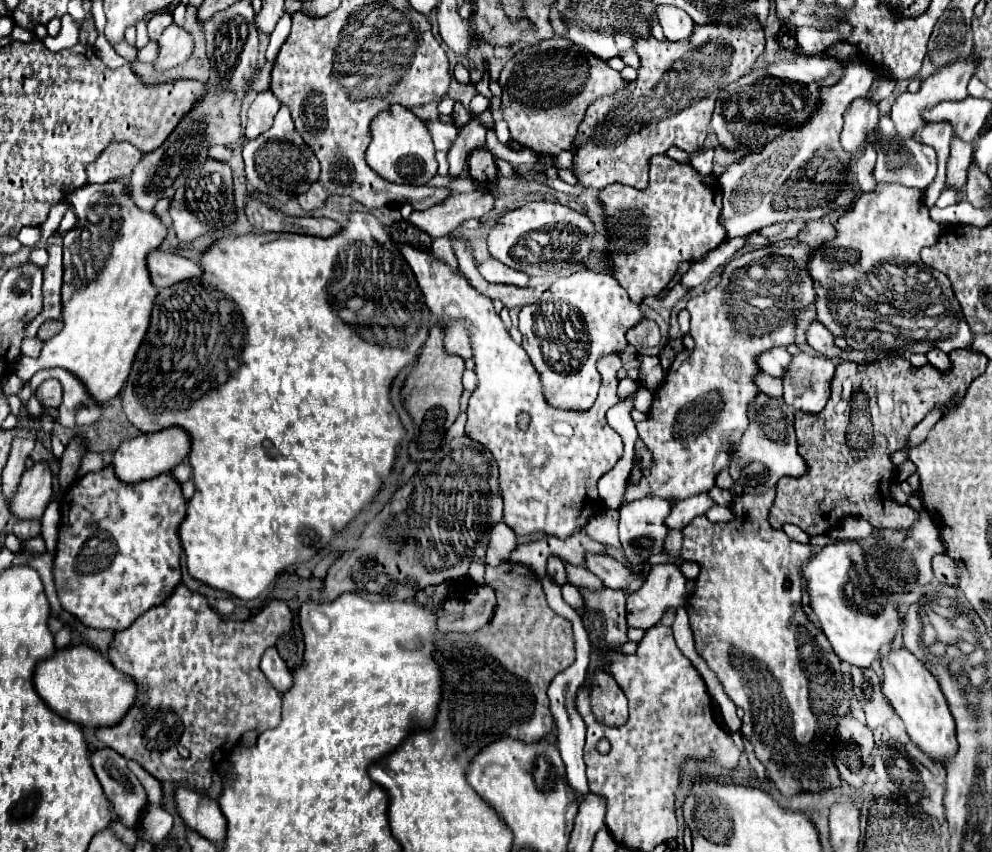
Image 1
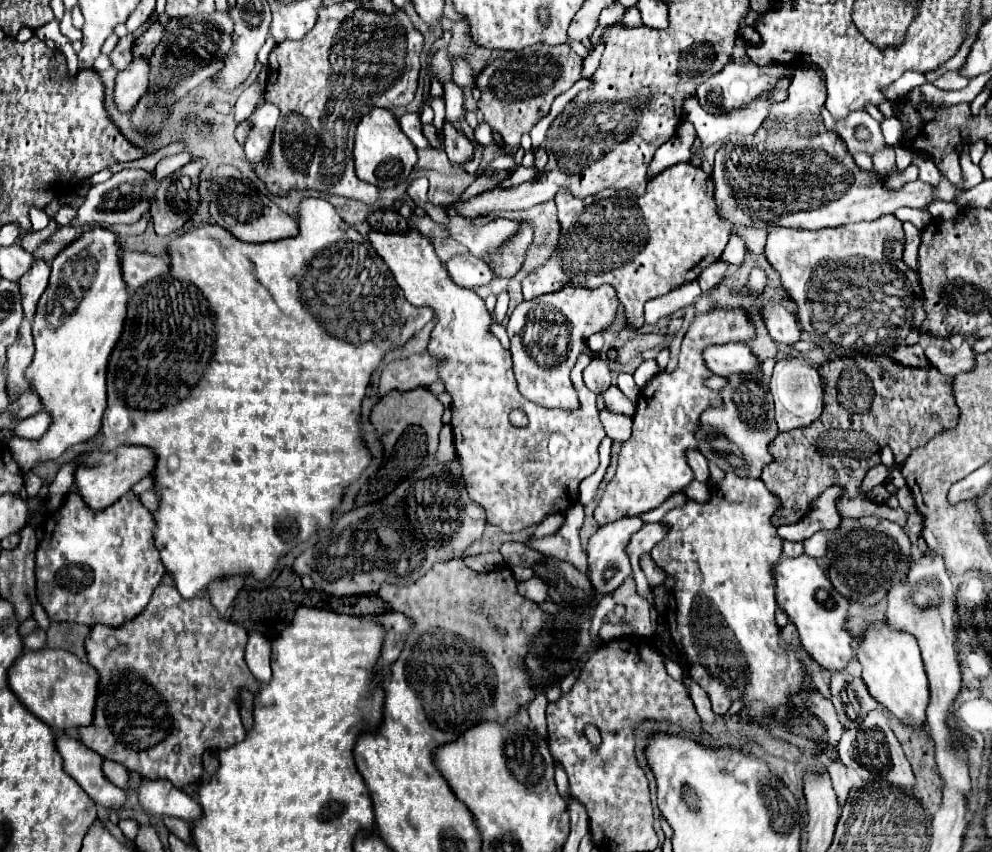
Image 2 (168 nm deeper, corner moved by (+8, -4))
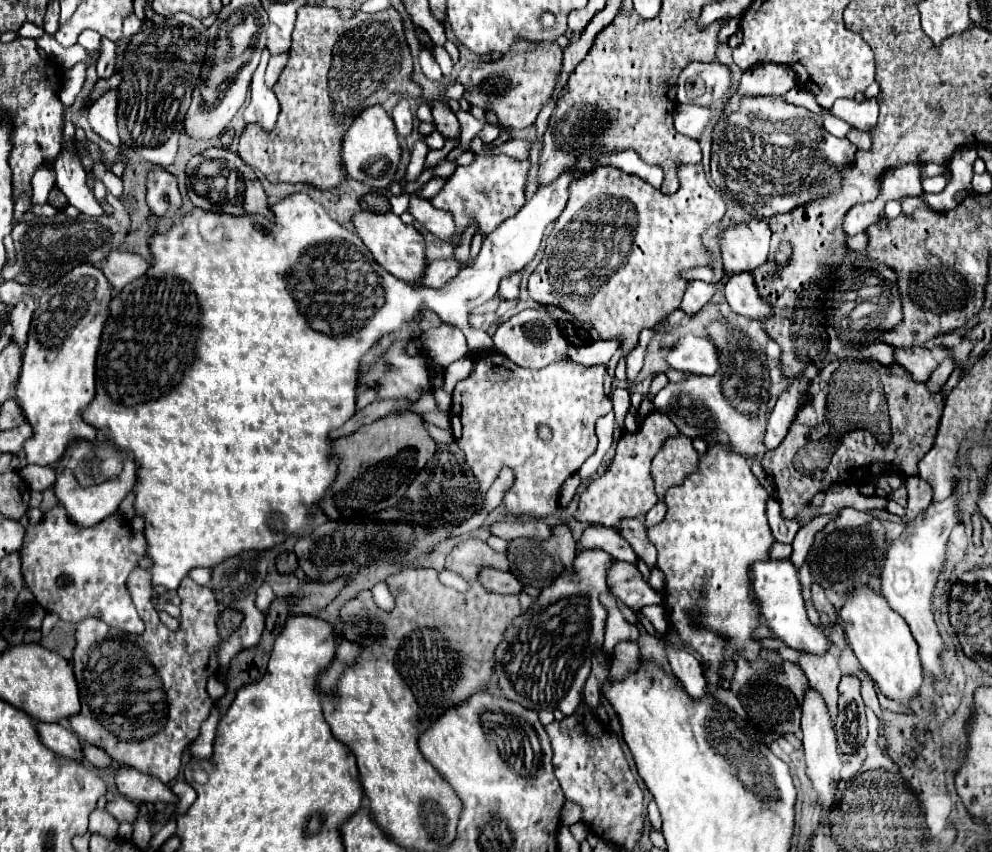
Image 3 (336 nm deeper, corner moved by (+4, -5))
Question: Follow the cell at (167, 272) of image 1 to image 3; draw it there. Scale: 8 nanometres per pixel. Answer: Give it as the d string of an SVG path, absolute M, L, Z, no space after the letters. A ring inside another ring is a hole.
M112 251L106 257L106 263L102 265L102 271L112 285L112 289L120 291L126 287L126 283L132 283L134 279L142 277L150 269L150 263L136 253L124 253L124 251Z

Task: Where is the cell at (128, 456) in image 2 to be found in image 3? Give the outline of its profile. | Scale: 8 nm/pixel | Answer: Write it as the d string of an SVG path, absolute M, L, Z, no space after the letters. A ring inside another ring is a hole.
M126 459L124 461L124 467L120 471L118 477L110 479L110 481L104 481L104 483L98 483L98 485L92 485L92 487L82 487L78 483L78 479L74 477L74 471L70 469L70 477L68 475L62 475L60 479L56 477L56 483L54 483L54 491L56 491L56 497L60 499L60 503L66 507L68 511L68 517L78 523L80 527L92 527L94 523L100 523L102 519L106 519L108 515L116 513L122 499L134 489L134 483L136 483L136 471L138 471L138 465L132 461L132 459Z

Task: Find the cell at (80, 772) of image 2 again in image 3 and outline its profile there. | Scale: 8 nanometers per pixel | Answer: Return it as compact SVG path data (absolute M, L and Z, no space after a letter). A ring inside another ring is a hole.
M38 723L38 735L42 739L42 743L52 749L54 753L74 759L74 761L82 761L82 743L78 741L78 737L64 729L58 723Z

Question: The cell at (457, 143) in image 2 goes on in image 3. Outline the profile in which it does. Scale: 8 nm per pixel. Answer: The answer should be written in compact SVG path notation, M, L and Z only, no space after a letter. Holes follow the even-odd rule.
M434 103L432 115L434 115L434 125L442 133L444 139L458 139L460 137L460 123L448 105Z

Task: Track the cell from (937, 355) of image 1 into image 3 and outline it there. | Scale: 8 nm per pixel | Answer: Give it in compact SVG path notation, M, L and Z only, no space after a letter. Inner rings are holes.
M868 343L866 347L860 349L864 357L880 361L882 365L894 365L894 347L890 347L888 343Z

